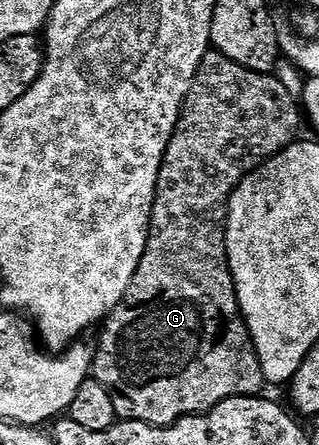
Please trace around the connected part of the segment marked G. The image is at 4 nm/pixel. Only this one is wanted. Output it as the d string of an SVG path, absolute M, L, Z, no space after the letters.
M208 51L199 58L199 68L191 81L189 91L185 94L179 111L179 122L175 125L175 133L171 137L169 147L163 152L163 162L159 168L159 178L155 188L155 202L151 208L151 227L147 231L147 250L141 255L141 263L129 283L123 301L102 322L103 334L99 337L99 346L93 349L91 377L111 390L115 396L116 418L124 421L140 421L146 425L172 425L182 417L190 417L197 413L208 413L217 403L234 397L254 397L264 388L263 372L251 343L251 334L239 311L239 301L235 298L235 284L231 278L231 268L227 266L227 242L224 230L221 228L221 214L226 210L227 198L241 183L247 173L251 173L258 165L263 164L273 155L277 155L285 147L296 140L295 132L301 125L301 117L293 106L293 99L285 91L275 75L258 73L252 69L233 63L224 53Z

